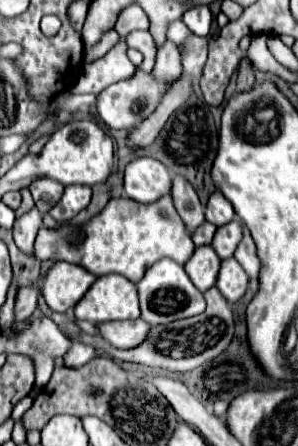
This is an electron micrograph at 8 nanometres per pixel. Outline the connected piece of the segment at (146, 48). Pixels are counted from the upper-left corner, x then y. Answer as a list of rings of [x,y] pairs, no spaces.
[[[135,31],[129,35],[129,47],[139,49],[143,53],[145,59],[139,67],[143,67],[143,71],[151,71],[157,57],[157,45],[155,45],[153,35],[149,31]]]

